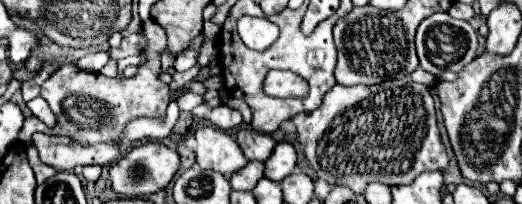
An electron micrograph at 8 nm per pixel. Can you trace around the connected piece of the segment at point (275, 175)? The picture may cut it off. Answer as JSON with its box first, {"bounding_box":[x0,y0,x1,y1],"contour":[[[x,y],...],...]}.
{"bounding_box":[265,142,297,182],"contour":[[[279,142],[271,154],[271,158],[265,162],[265,178],[273,182],[281,182],[289,174],[293,174],[297,166],[297,152],[289,142]]]}

